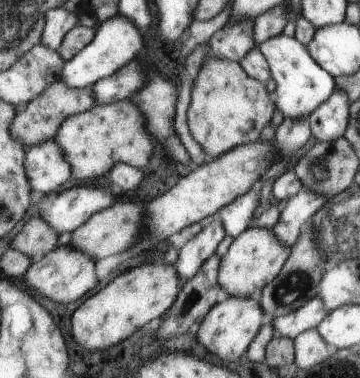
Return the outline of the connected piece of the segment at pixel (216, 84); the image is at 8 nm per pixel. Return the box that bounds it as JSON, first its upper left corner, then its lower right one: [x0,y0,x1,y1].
[186,57,274,159]

